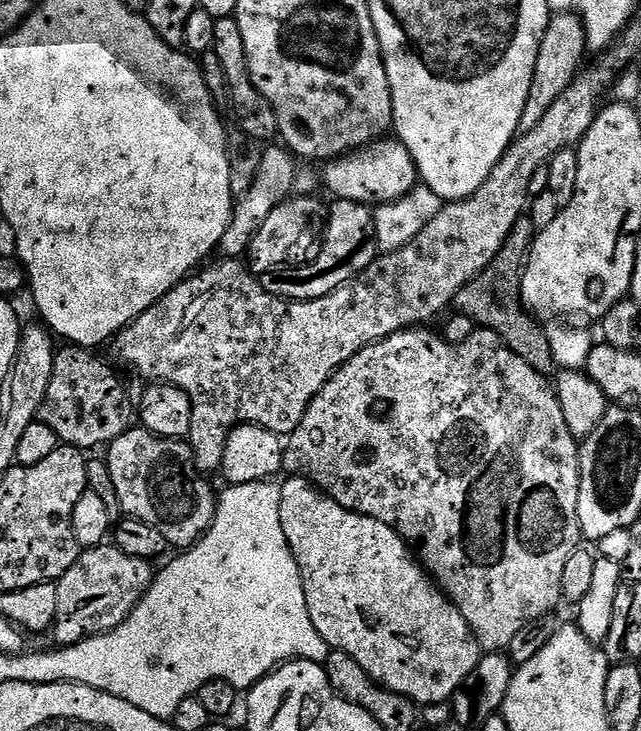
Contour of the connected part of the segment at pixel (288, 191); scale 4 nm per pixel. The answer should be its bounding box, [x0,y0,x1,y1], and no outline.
[218,146,298,257]

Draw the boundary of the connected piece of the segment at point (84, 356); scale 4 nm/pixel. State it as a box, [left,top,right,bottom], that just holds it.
[39,346,130,450]

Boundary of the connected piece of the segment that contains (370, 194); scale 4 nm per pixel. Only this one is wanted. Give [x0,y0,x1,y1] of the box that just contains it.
[322,138,418,206]

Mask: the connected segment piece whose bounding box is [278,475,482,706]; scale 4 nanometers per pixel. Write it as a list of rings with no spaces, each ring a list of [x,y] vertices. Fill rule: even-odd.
[[[289,475],[287,479],[288,481],[283,481],[280,484],[278,514],[282,518],[282,534],[286,534],[286,542],[294,554],[294,562],[298,562],[298,570],[306,594],[306,606],[314,630],[318,630],[318,634],[322,634],[329,649],[350,654],[350,658],[354,658],[354,662],[358,662],[358,666],[362,666],[362,670],[366,670],[369,678],[377,680],[382,687],[389,688],[394,694],[402,694],[407,700],[414,701],[417,706],[440,704],[443,700],[444,703],[451,701],[458,686],[462,686],[464,679],[478,666],[482,655],[480,643],[474,638],[466,618],[462,618],[462,614],[457,610],[455,604],[444,595],[436,581],[428,575],[424,565],[416,559],[412,549],[405,544],[404,539],[393,528],[369,516],[346,510],[338,502],[331,500],[325,492],[320,491],[311,480],[303,476]]]

